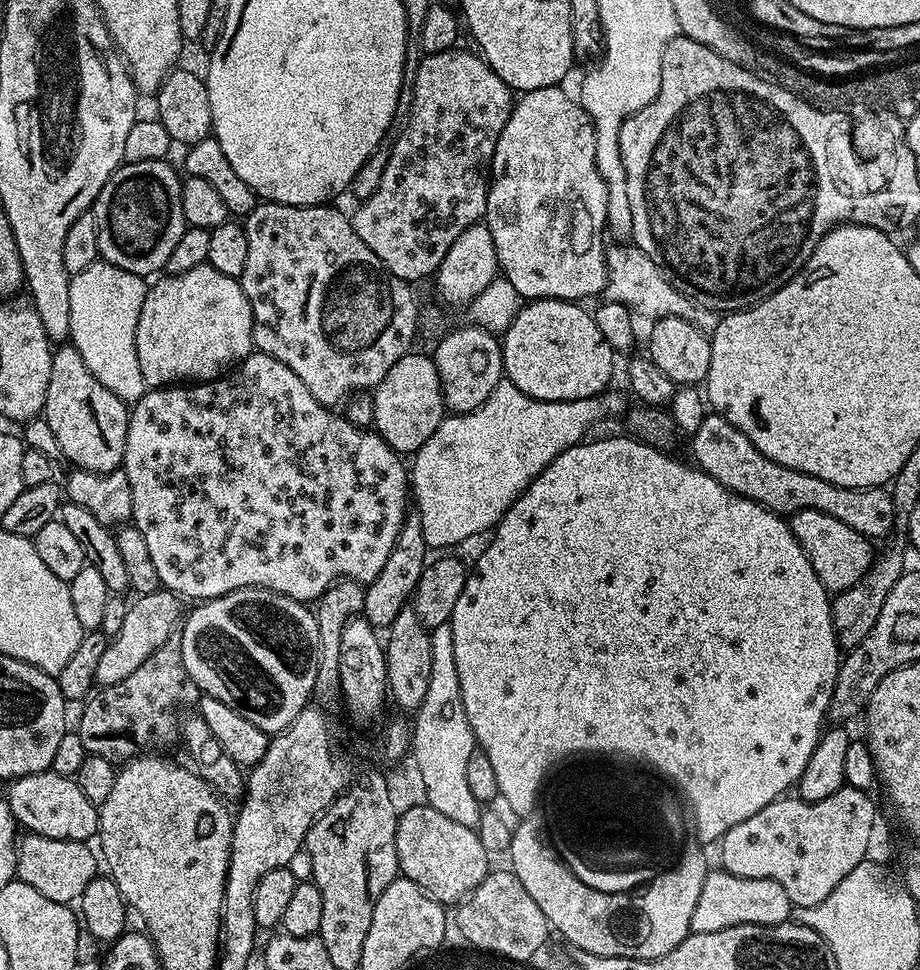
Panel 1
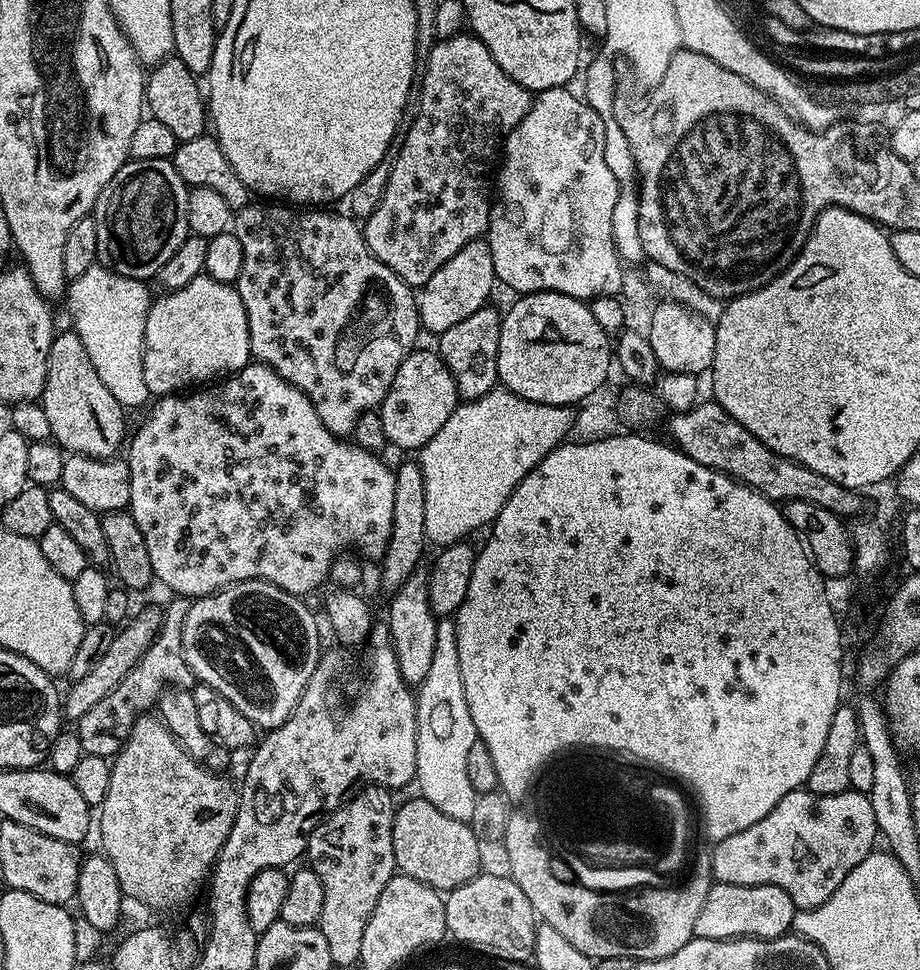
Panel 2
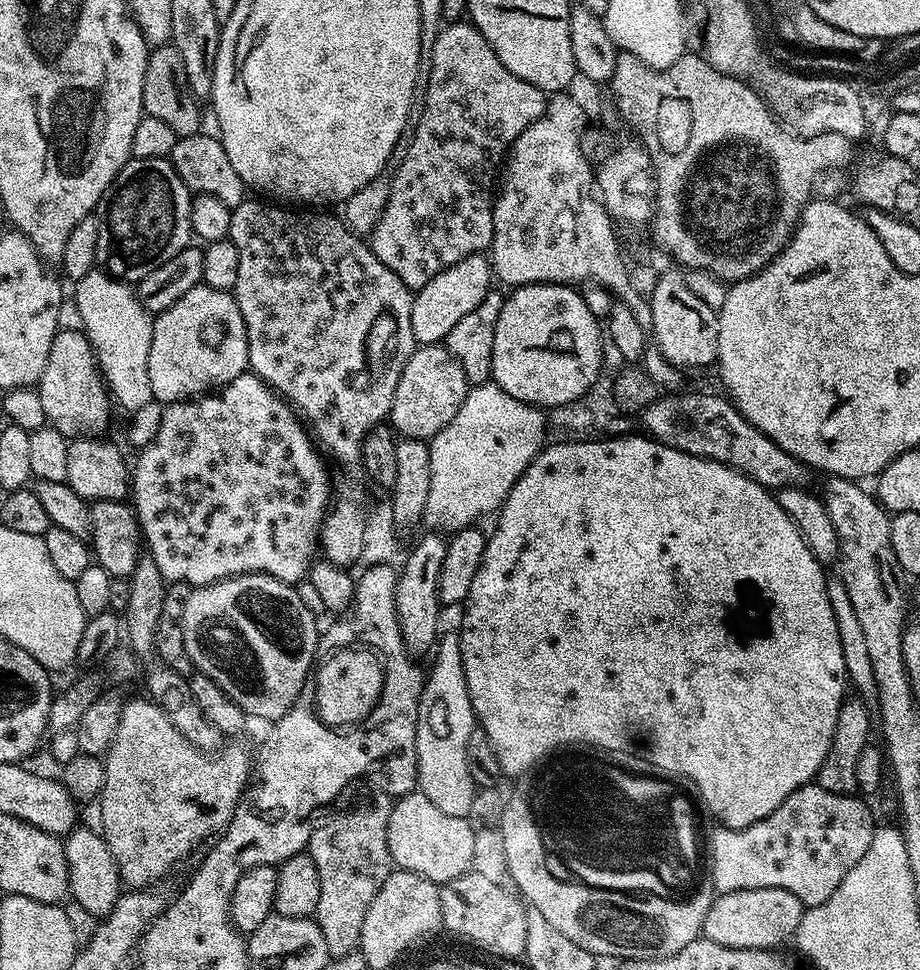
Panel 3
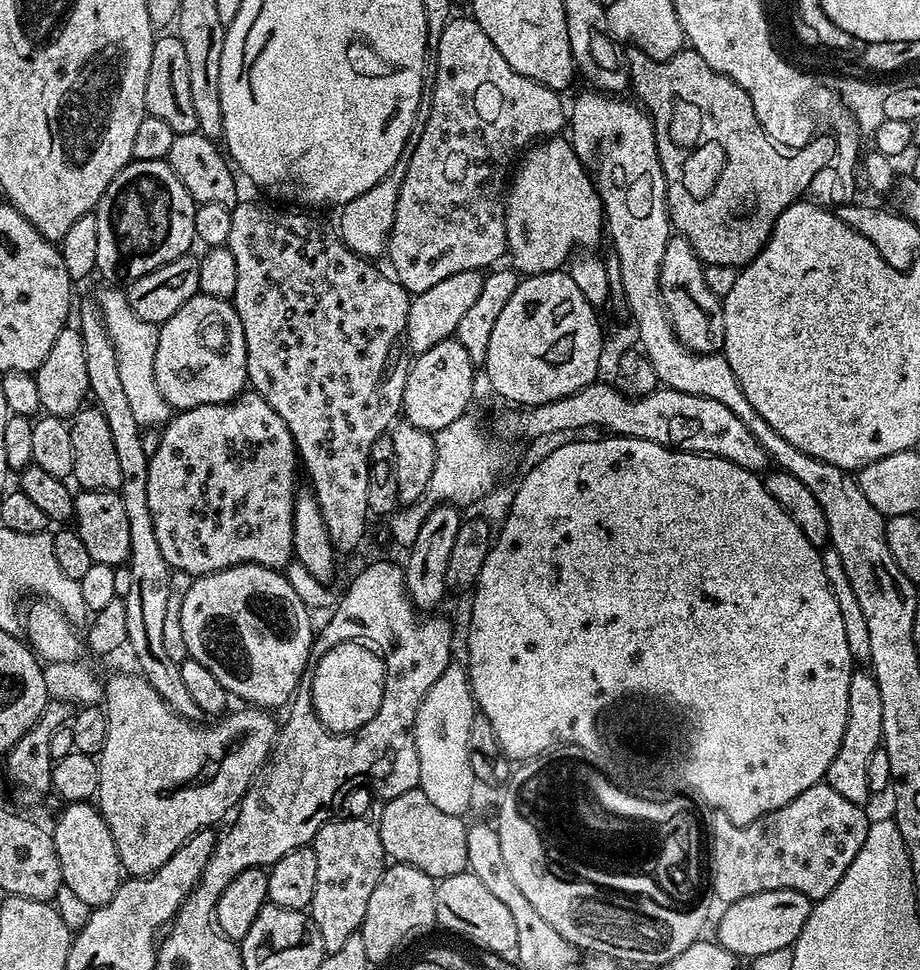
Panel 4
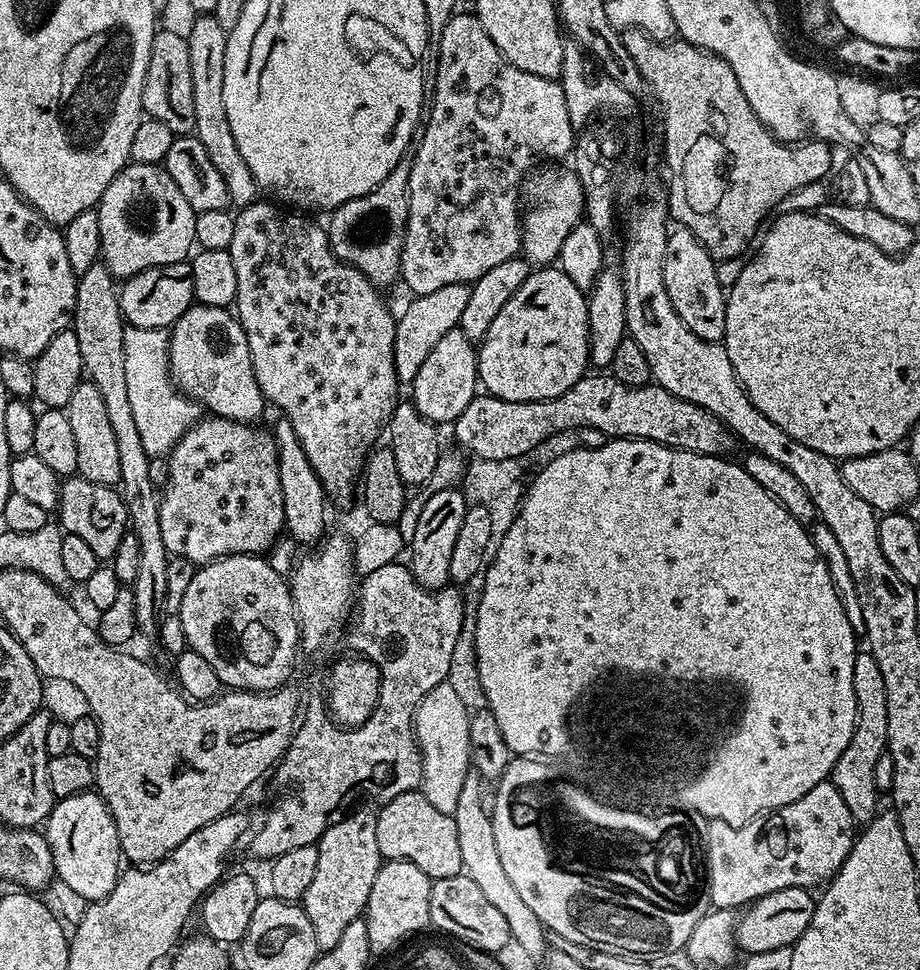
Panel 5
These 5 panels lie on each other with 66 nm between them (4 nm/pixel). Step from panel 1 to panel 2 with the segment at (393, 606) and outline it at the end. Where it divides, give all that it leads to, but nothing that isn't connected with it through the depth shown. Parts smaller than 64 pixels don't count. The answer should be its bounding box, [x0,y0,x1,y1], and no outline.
[380,459,426,594]

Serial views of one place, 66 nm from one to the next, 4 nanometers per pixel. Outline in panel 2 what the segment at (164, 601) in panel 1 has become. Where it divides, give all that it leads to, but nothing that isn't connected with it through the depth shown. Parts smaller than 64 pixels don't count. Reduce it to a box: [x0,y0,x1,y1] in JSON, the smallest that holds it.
[62,607,161,722]

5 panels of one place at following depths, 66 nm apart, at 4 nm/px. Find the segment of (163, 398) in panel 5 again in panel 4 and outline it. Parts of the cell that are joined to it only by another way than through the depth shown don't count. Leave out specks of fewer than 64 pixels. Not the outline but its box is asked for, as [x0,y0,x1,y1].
[98,286,170,426]

